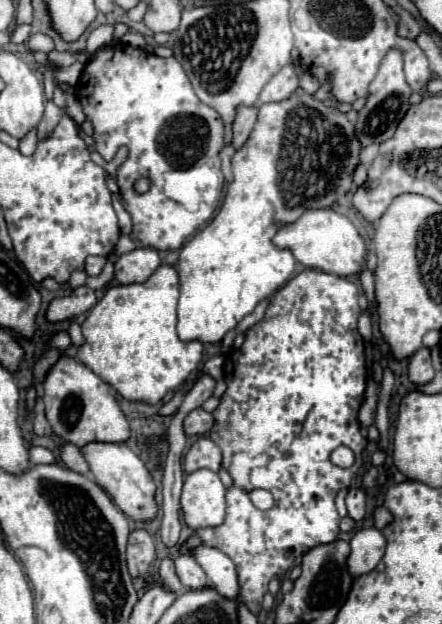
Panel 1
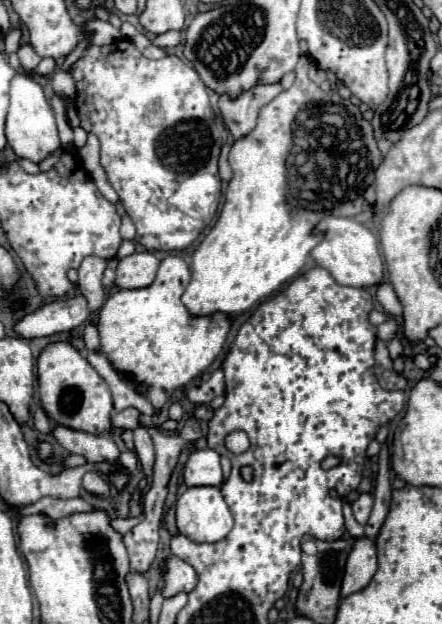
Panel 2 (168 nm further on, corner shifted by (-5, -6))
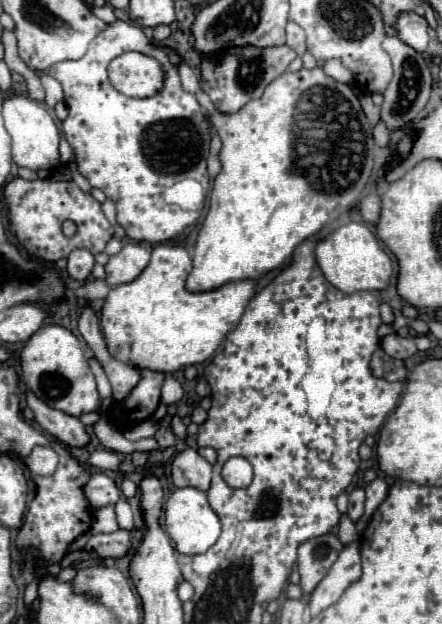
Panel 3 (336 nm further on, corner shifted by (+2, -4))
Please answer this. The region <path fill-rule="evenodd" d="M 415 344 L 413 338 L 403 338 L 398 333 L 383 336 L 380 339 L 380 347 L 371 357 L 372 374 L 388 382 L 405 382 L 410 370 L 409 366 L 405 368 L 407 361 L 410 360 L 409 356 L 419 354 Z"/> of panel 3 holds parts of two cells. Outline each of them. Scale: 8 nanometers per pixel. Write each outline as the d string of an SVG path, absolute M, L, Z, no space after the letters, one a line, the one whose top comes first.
M398 333L387 334L380 339L380 348L386 351L388 356L398 360L409 361L409 356L415 354L417 356L418 350L415 342L411 337L399 336Z
M379 347L371 357L370 368L372 374L378 378L384 378L388 382L405 382L410 370L409 366L405 368L406 364L408 364L407 360L391 358Z

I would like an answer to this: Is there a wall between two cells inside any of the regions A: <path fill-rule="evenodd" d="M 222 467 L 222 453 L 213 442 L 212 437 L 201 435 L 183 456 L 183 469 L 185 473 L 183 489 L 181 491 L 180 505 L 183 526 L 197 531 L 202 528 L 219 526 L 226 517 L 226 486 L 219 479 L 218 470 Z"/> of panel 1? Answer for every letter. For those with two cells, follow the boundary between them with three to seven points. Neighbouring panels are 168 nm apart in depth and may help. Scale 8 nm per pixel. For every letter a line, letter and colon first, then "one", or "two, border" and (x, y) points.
A: two, border (217, 472), (208, 468), (202, 468), (185, 475)

